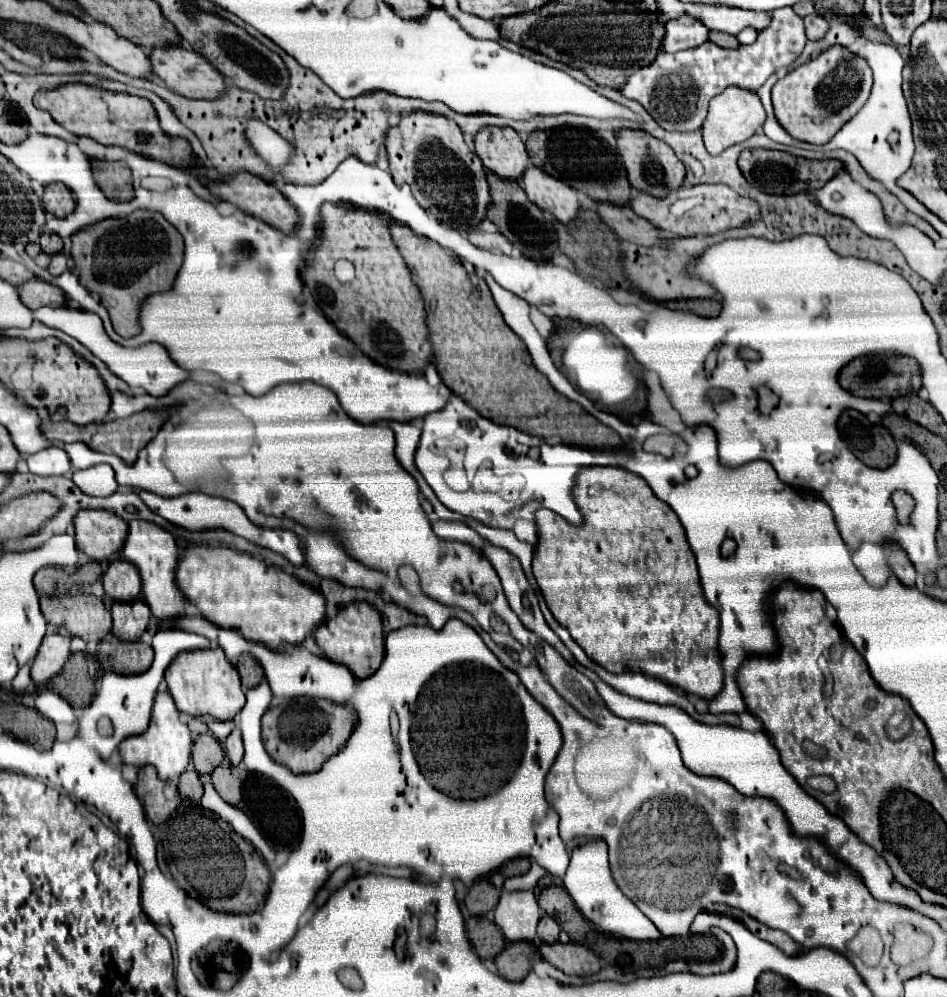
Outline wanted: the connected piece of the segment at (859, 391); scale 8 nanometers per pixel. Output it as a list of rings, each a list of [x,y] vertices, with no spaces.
[[[868,355],[868,357],[858,357],[854,361],[850,361],[838,375],[838,383],[852,395],[858,397],[900,397],[896,393],[914,393],[920,389],[922,381],[920,381],[920,369],[918,363],[914,359],[902,357],[902,355],[878,355],[878,377],[876,377],[876,357]]]

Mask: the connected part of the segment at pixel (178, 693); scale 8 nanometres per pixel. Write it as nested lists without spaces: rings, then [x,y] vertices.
[[[220,647],[216,649],[196,649],[196,651],[184,651],[180,653],[170,667],[166,669],[166,685],[168,691],[176,703],[176,709],[198,717],[198,715],[210,715],[220,721],[234,719],[234,715],[244,707],[246,697],[240,687],[240,675],[236,667],[226,659]]]

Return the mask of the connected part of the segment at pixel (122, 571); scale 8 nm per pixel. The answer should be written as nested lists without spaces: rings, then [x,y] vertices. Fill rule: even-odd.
[[[116,559],[102,575],[102,585],[106,597],[114,601],[132,601],[134,597],[140,595],[138,569],[134,569],[134,565],[130,565],[124,559]]]

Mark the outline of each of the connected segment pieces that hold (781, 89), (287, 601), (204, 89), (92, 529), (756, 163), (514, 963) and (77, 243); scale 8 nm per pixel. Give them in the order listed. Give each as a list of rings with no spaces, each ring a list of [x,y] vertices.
[[[832,45],[818,57],[778,79],[772,87],[774,115],[788,133],[806,143],[828,143],[834,133],[850,121],[868,101],[872,89],[872,69],[868,61],[842,45]]]
[[[188,545],[176,567],[176,583],[184,597],[198,607],[202,617],[218,627],[238,629],[246,639],[260,641],[270,649],[278,649],[280,643],[302,643],[326,617],[322,593],[250,553],[224,545]]]
[[[164,45],[154,47],[148,55],[152,63],[152,73],[156,79],[160,79],[168,89],[172,89],[178,95],[190,97],[190,99],[202,99],[202,97],[218,97],[222,89],[226,87],[226,79],[196,51],[182,47],[182,45]]]
[[[78,511],[74,519],[76,545],[92,561],[110,561],[122,549],[128,525],[110,511]]]
[[[746,149],[740,153],[738,165],[744,173],[744,177],[756,187],[766,193],[776,195],[794,195],[808,189],[820,189],[824,187],[838,171],[844,169],[842,161],[836,159],[824,159],[824,161],[812,161],[804,157],[796,157],[784,151],[768,151],[768,149]]]
[[[520,941],[520,943],[508,943],[506,949],[494,959],[498,973],[504,979],[510,981],[520,981],[528,975],[528,971],[532,971],[532,959],[530,959],[530,943],[528,941]]]
[[[140,209],[126,219],[102,219],[72,235],[74,269],[86,289],[100,295],[108,309],[114,331],[122,337],[134,337],[138,329],[138,305],[142,297],[170,289],[184,255],[180,231],[162,215]]]

